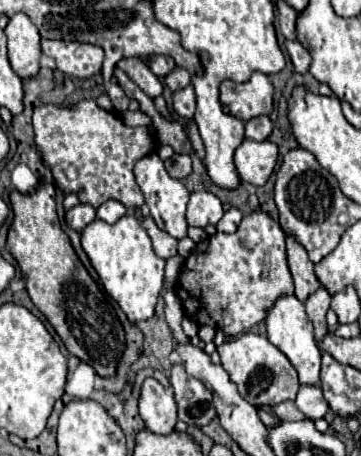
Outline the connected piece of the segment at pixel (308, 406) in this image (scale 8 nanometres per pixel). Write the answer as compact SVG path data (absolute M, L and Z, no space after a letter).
M301 386L297 392L295 406L309 418L309 420L319 420L327 414L329 406L327 400L323 398L321 388L317 386Z

